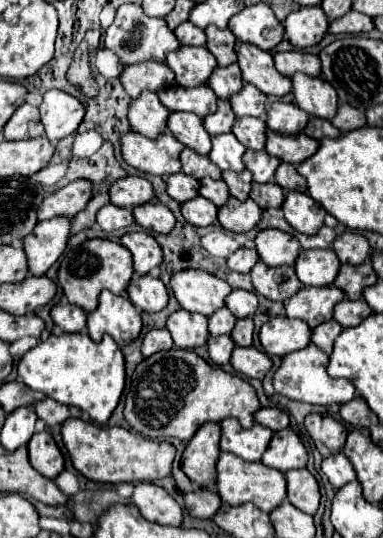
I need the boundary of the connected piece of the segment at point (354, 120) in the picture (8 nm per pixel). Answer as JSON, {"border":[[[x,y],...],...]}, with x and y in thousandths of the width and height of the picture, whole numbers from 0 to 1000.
{"border":[[[885,195],[880,203],[880,214],[875,221],[864,221],[864,229],[890,243],[890,247],[906,247],[906,243],[922,243],[922,240],[937,240],[948,232],[958,232],[953,225],[953,210],[932,199],[916,199],[916,195]]]}

